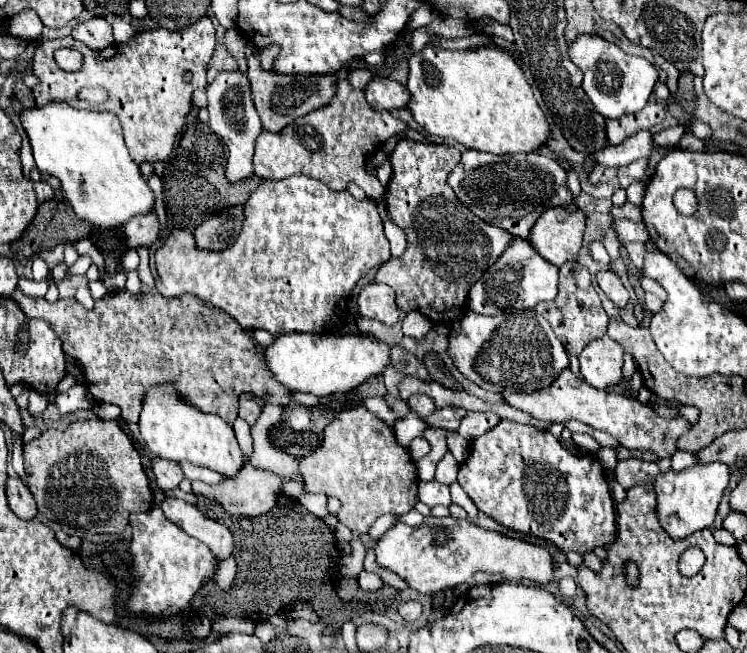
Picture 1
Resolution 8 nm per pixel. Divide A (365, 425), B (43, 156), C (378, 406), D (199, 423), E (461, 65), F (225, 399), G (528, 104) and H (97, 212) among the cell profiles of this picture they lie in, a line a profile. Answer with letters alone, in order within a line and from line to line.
A
B H
C
D
E G
F

